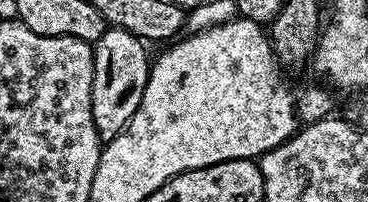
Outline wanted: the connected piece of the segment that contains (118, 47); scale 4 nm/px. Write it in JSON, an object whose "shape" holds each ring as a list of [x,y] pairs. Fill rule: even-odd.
{"shape":[[[115,27],[105,28],[104,34],[94,43],[92,51],[92,110],[94,127],[100,133],[101,142],[113,141],[130,123],[138,103],[142,103],[142,91],[146,91],[150,56],[145,42],[130,31]]]}

